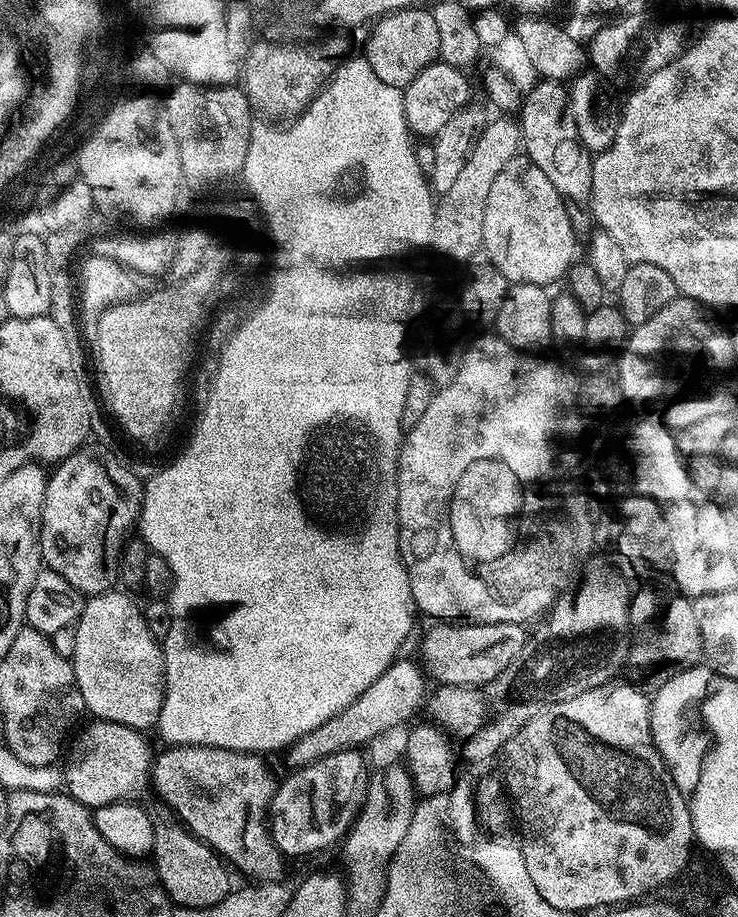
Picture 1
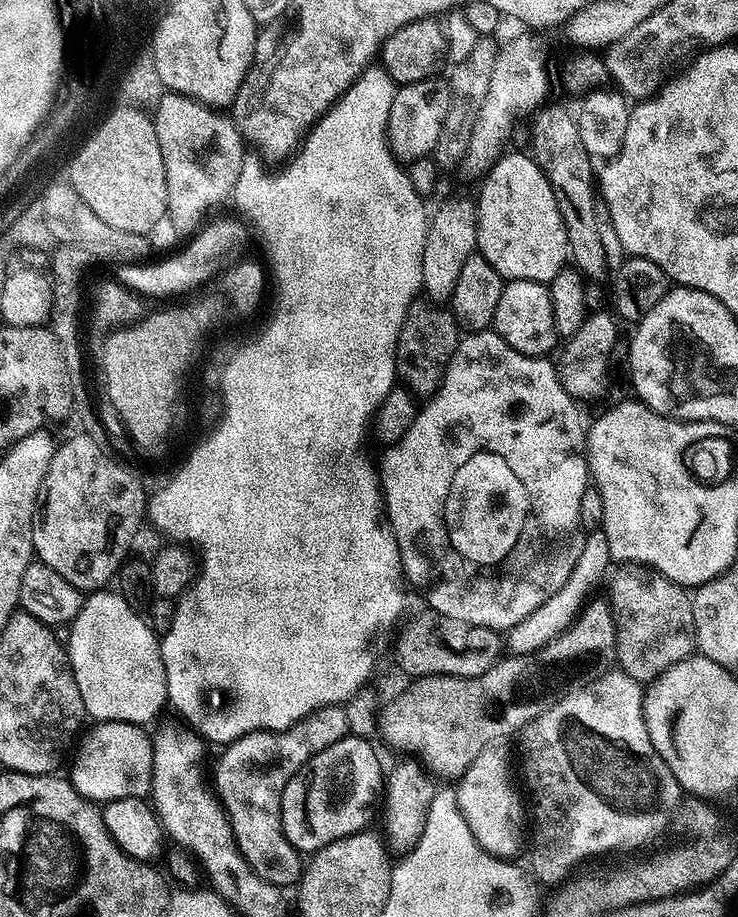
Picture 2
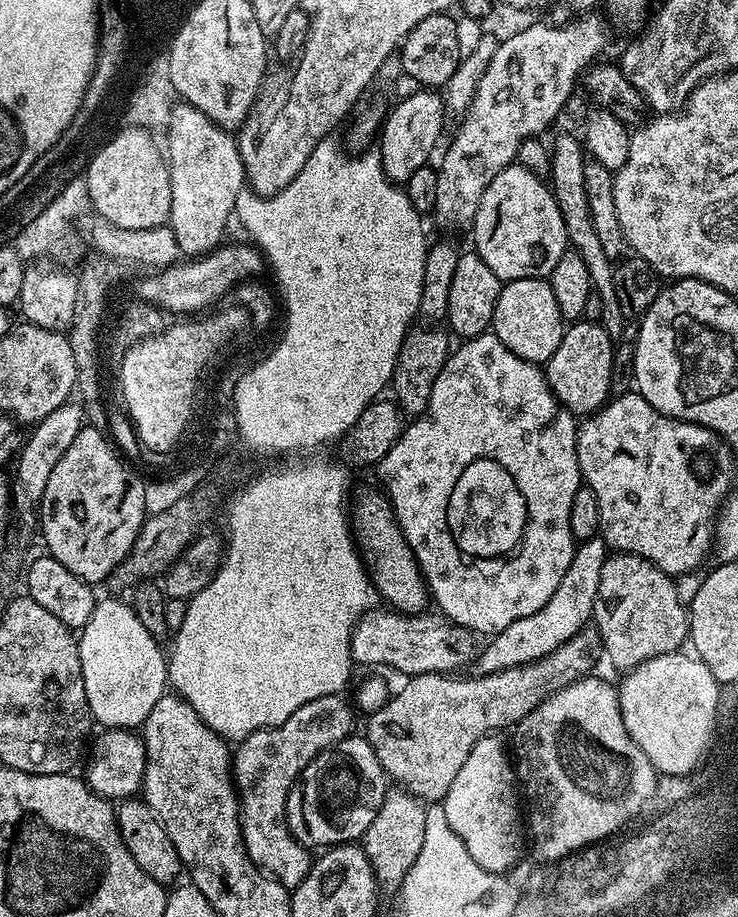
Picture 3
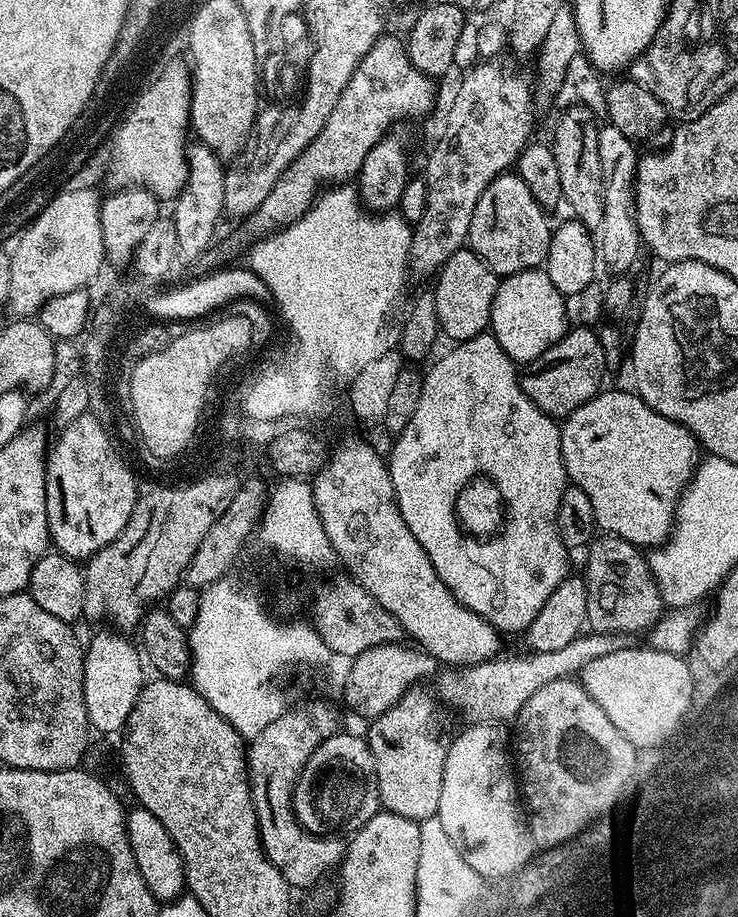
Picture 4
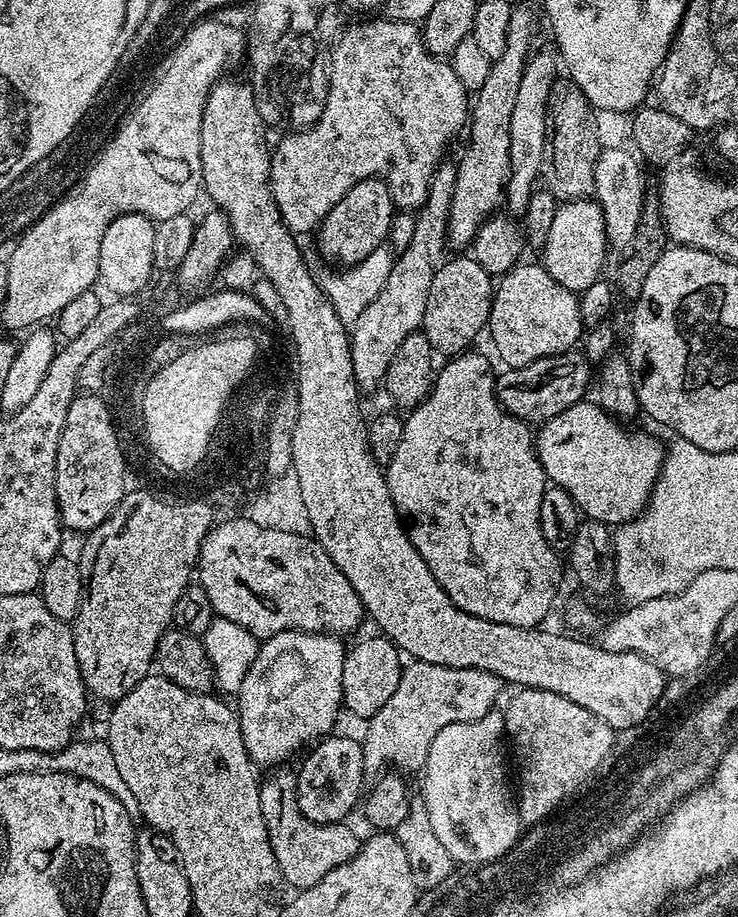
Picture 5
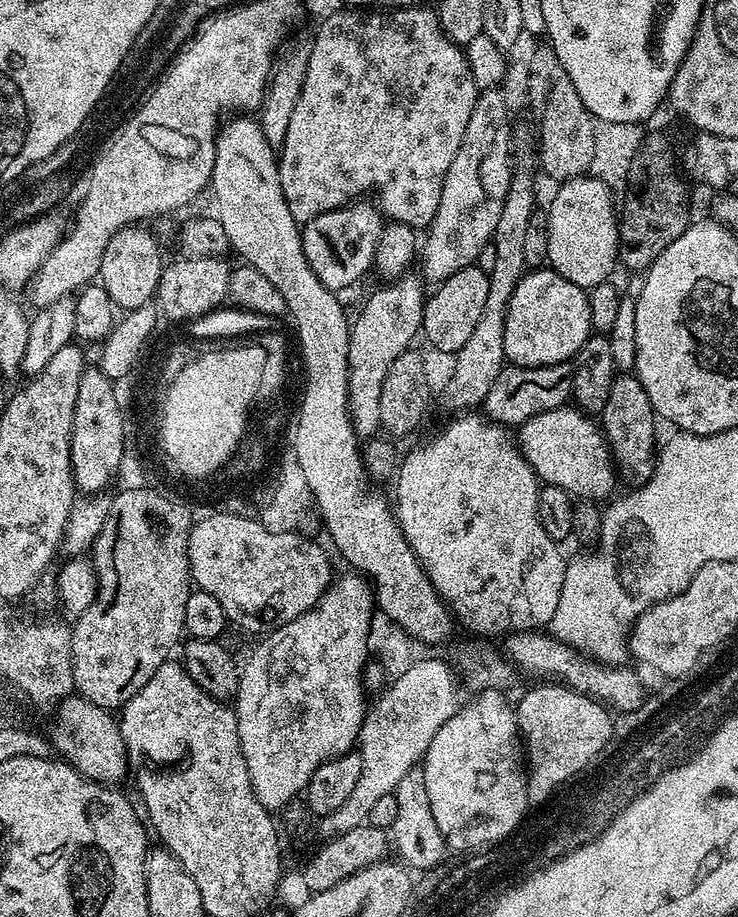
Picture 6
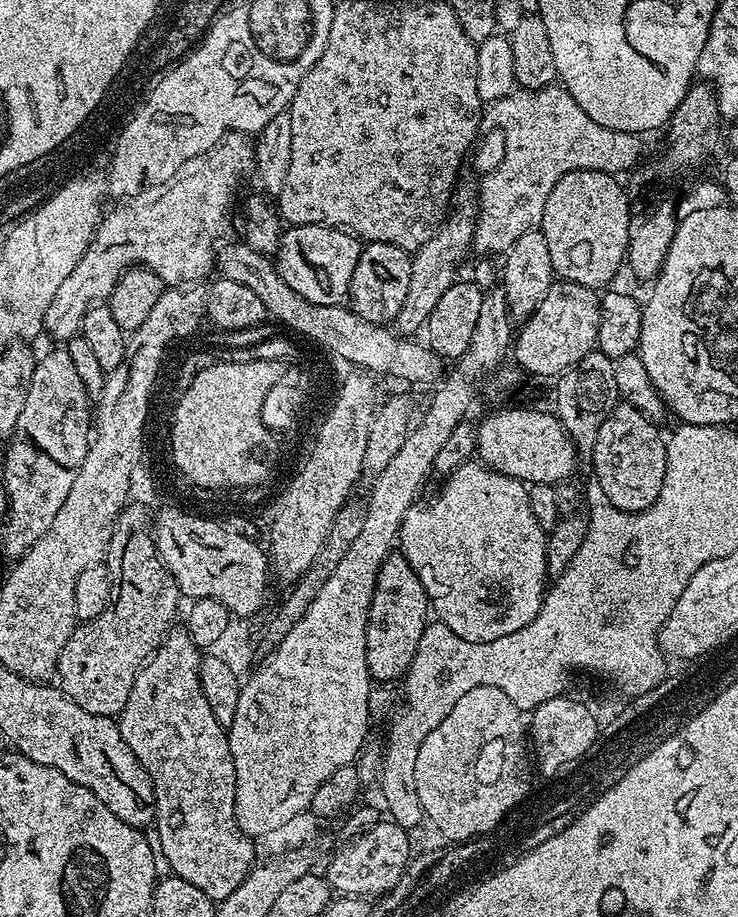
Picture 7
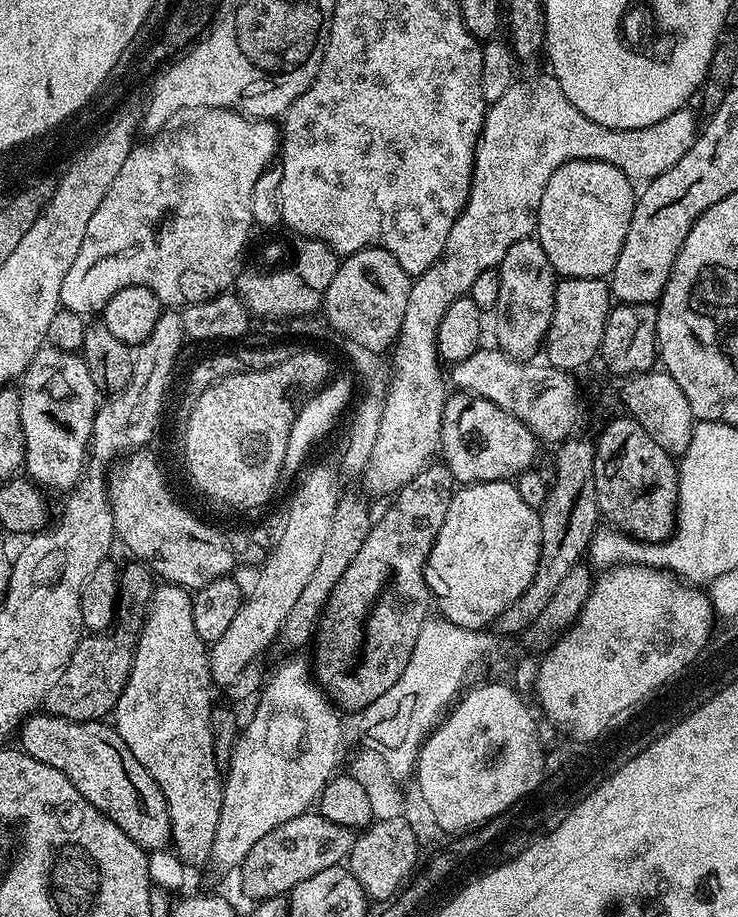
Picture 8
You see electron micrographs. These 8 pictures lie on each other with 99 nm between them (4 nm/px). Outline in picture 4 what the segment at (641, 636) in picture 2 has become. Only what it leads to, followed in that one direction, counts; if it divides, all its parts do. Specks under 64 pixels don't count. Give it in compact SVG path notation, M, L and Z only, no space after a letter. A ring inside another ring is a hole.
M607 534L595 541L592 550L594 564L590 580L594 585L594 608L601 612L603 631L617 634L647 633L666 608L662 589L652 574L649 557L643 556L640 553L643 551L637 545Z

